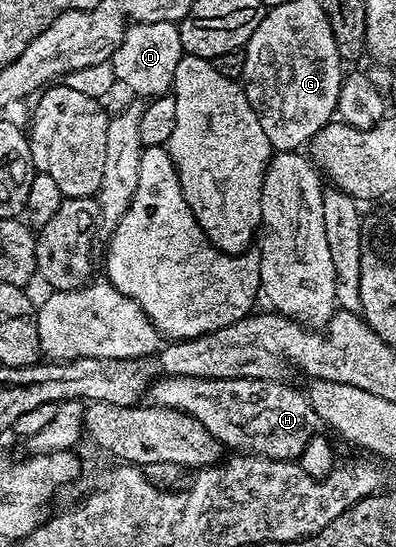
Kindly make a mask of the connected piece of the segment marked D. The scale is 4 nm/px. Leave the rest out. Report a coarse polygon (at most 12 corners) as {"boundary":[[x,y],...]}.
{"boundary":[[129,23],[111,60],[137,97],[168,95],[178,24]]}

